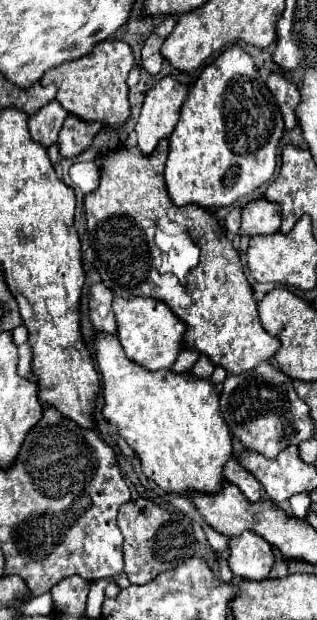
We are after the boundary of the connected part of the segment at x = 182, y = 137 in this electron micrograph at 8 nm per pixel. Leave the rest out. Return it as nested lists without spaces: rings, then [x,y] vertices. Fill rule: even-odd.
[[[237,45],[229,47],[211,65],[207,65],[199,79],[191,85],[187,101],[181,109],[181,119],[169,137],[165,181],[173,203],[179,207],[195,203],[203,209],[227,207],[263,183],[269,183],[275,173],[277,145],[283,131],[283,117],[279,113],[277,101],[257,75],[253,59]]]

